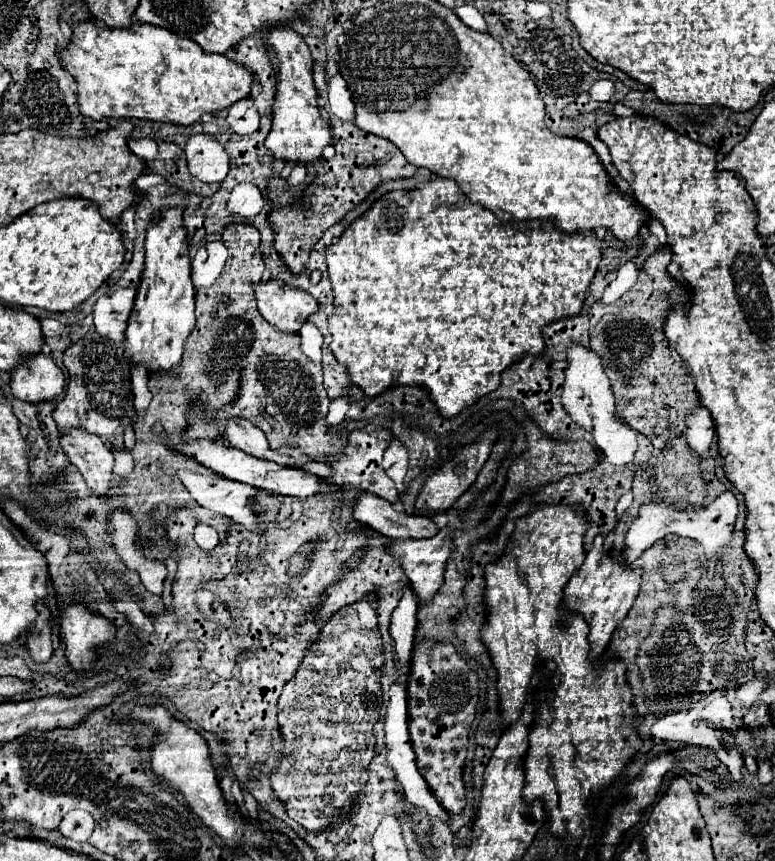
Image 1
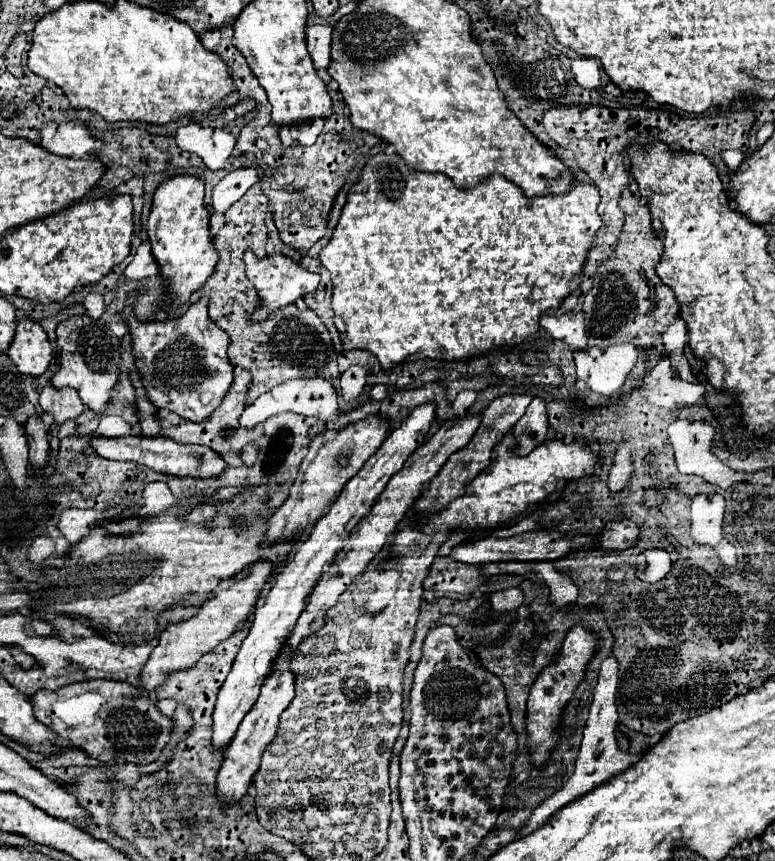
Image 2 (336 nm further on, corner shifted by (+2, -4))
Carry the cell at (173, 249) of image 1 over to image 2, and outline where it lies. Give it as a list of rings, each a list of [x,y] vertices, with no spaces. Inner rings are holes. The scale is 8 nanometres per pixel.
[[[173,176],[173,180],[165,180],[165,184],[159,184],[153,196],[153,206],[147,222],[147,234],[153,246],[153,256],[159,262],[163,278],[169,282],[169,294],[171,294],[171,308],[177,308],[179,304],[187,302],[189,296],[205,284],[205,280],[213,274],[215,264],[219,260],[219,254],[213,244],[213,236],[209,232],[209,210],[203,202],[205,194],[205,182],[195,176]]]

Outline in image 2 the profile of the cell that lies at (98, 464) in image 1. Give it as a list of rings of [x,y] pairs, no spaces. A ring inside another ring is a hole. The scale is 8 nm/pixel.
[[[51,384],[41,390],[41,408],[45,412],[53,412],[57,424],[75,420],[85,410],[73,388],[53,388]]]

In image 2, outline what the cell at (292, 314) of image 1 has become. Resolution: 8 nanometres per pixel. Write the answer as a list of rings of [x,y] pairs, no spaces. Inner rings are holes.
[[[245,250],[243,254],[243,262],[247,266],[247,278],[249,282],[257,288],[259,292],[259,298],[261,298],[261,306],[257,308],[257,312],[253,314],[253,320],[265,320],[273,310],[281,308],[281,306],[287,306],[287,304],[293,304],[297,298],[313,292],[319,284],[319,276],[301,268],[295,260],[283,256],[283,254],[269,254],[269,256],[263,256],[263,258],[257,258],[251,250]]]

